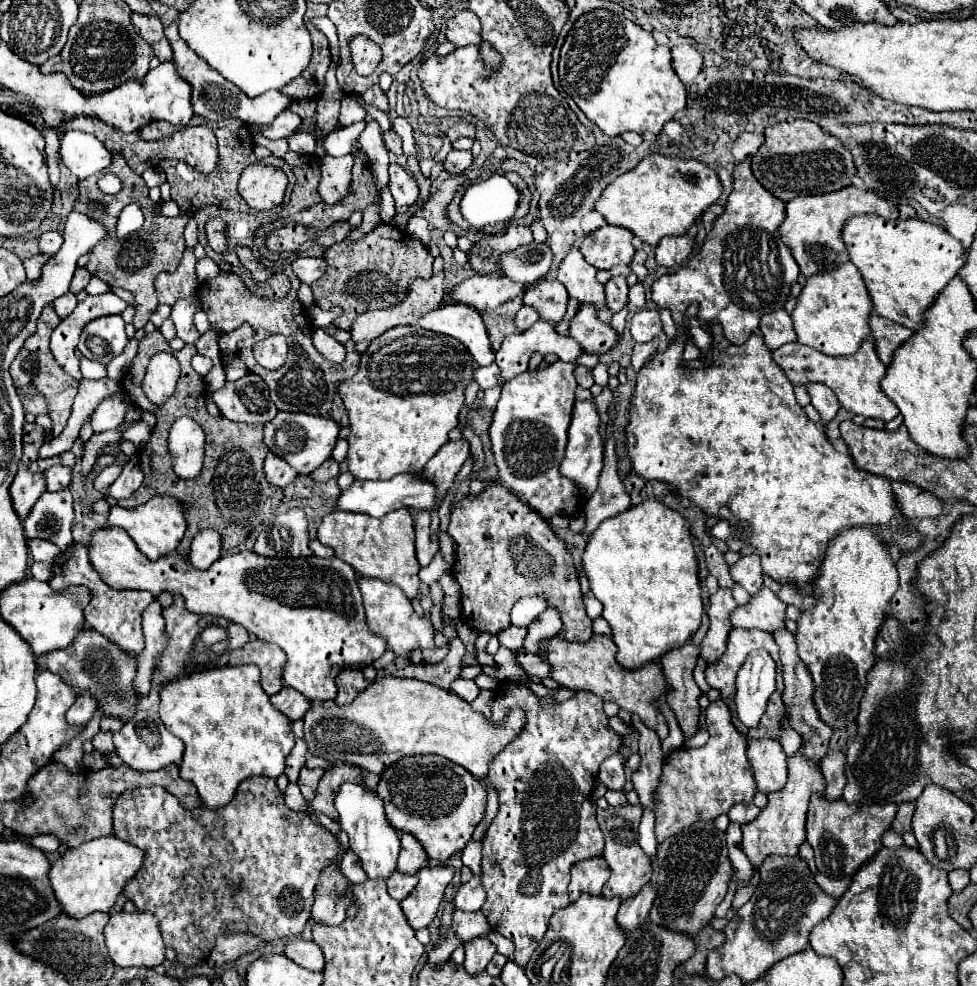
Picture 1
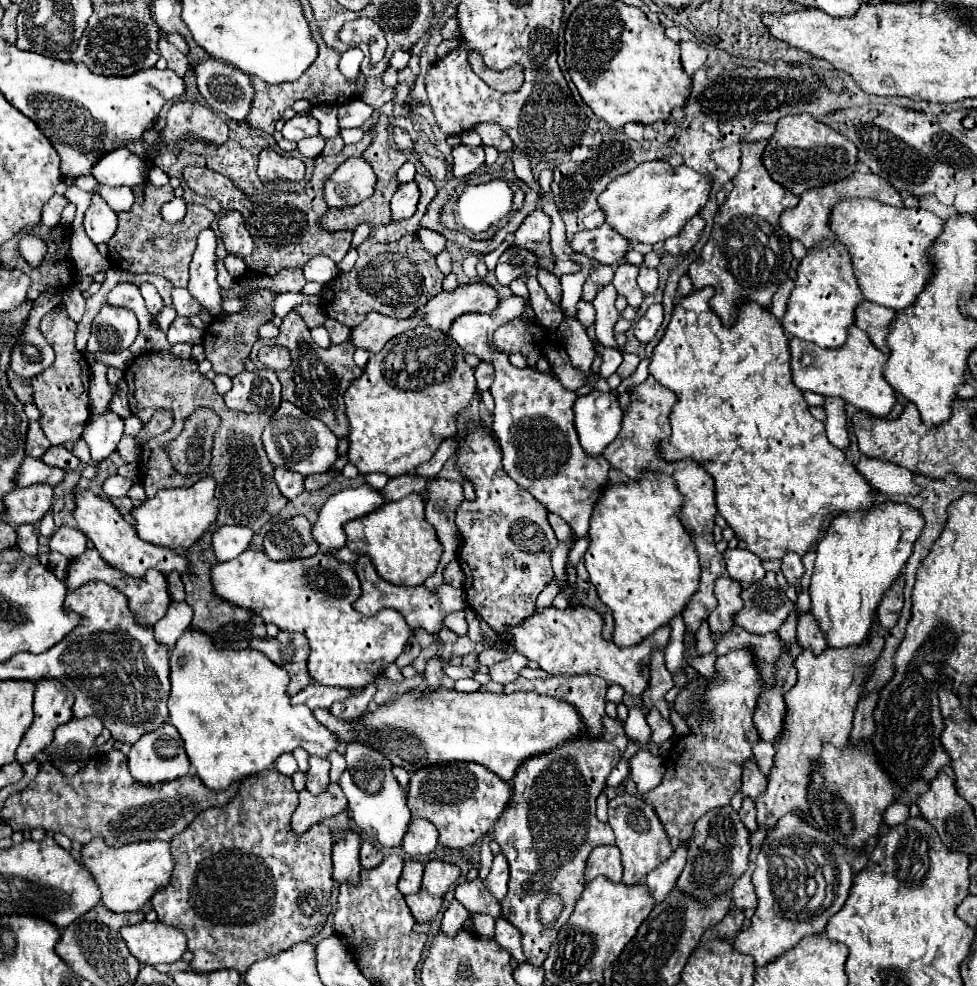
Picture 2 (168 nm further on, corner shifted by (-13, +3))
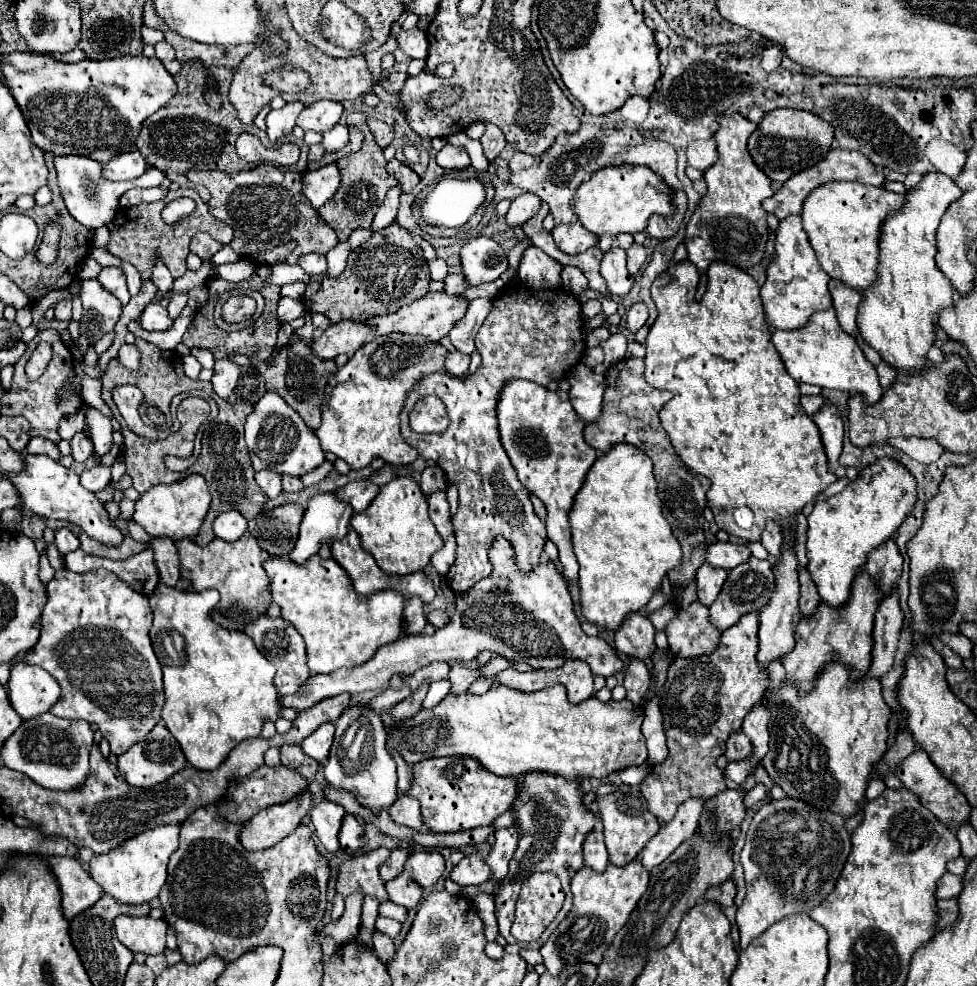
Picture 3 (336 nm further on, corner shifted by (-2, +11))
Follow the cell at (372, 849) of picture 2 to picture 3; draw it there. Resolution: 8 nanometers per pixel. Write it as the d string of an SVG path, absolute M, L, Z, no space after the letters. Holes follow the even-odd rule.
M345 814L345 820L341 824L341 836L339 836L339 846L343 852L353 854L363 846L363 828L355 820L353 814Z

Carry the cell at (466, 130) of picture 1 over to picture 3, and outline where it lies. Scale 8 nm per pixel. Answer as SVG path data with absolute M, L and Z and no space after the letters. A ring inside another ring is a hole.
M485 124L487 126L487 130L485 130L485 134L481 136L481 144L483 144L483 152L485 152L485 158L491 162L491 160L495 160L499 154L501 154L501 150L505 148L505 136L503 136L503 132L495 126L495 124Z

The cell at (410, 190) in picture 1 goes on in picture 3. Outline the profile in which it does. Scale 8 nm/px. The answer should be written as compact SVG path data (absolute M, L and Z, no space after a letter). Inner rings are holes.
M395 186L395 188L391 188L391 190L387 192L383 204L379 206L379 210L377 210L375 218L373 218L373 224L371 224L371 228L369 228L371 232L383 230L383 228L387 228L387 226L395 220L397 208L399 208L399 192L401 192L399 186Z

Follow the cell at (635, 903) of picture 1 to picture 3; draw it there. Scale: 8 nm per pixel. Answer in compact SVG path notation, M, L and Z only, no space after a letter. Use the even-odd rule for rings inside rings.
M689 798L685 800L675 818L659 828L659 832L645 844L641 850L641 864L651 870L659 866L675 848L677 844L691 838L697 830L697 820L701 818L701 808L705 806L707 798Z

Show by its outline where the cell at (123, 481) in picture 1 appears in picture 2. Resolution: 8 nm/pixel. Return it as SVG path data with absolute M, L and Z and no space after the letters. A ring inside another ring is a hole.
M116 474L116 476L110 476L110 478L104 482L102 490L104 490L106 496L126 496L128 490L130 490L134 484L140 484L140 476L134 476L132 480L128 480L128 478L122 478L122 476Z

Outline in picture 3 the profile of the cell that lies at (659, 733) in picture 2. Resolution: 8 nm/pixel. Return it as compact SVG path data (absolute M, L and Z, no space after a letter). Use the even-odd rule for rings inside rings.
M629 658L629 664L625 666L625 680L623 680L623 686L627 690L627 698L639 706L643 694L649 690L649 684L651 684L651 676L649 676L649 670L647 666L637 660L637 658Z

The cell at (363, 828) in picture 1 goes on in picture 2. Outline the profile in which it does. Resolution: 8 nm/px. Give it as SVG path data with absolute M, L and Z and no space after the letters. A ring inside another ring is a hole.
M352 742L346 748L346 770L340 778L340 786L348 798L350 816L356 826L362 828L364 836L384 848L400 848L412 816L406 806L406 794L390 770L392 764L390 760L384 760L382 754L366 744Z

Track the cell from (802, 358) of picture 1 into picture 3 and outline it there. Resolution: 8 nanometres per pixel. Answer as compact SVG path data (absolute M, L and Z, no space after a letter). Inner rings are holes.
M833 308L815 312L815 316L809 318L809 322L797 330L773 330L771 340L779 350L787 372L797 382L817 384L821 388L833 388L833 390L845 390L845 392L857 390L851 394L863 394L865 402L869 404L875 404L883 396L883 388L879 384L875 366L865 358L855 338L849 336L837 324L837 316Z

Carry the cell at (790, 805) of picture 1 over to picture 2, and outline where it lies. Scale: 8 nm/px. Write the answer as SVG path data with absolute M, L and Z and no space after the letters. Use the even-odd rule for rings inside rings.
M878 622L872 626L872 634L868 644L856 648L826 648L820 656L814 656L810 650L804 650L794 662L798 670L798 682L792 690L786 692L786 722L784 732L774 744L776 758L774 768L768 778L766 794L756 802L758 810L758 826L764 830L776 828L778 820L786 814L796 814L802 820L810 814L808 808L808 784L812 782L812 768L820 760L822 746L826 742L834 742L836 748L844 748L848 744L848 736L852 732L854 710L860 698L860 690L868 676L868 666L874 658L880 656L884 640L876 634Z

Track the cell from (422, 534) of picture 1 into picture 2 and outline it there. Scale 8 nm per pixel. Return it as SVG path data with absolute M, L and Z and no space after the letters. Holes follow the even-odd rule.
M436 478L428 484L426 500L426 520L434 526L438 542L442 544L442 558L436 571L442 573L460 550L460 534L454 524L454 514L458 504L464 500L462 484L446 478Z

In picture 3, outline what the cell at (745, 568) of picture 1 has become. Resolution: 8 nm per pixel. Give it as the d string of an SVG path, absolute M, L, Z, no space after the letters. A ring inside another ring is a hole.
M715 542L707 548L705 560L711 566L719 566L725 570L733 570L735 566L749 560L751 552L745 544L731 544L731 542Z

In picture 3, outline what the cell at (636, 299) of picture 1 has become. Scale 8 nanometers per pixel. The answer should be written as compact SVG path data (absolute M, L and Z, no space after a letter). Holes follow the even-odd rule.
M633 242L633 244L627 248L627 270L629 270L631 276L635 276L635 274L639 272L641 264L645 262L645 258L647 258L647 252L645 252L643 244Z

